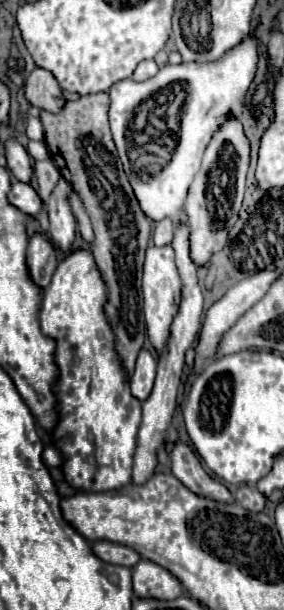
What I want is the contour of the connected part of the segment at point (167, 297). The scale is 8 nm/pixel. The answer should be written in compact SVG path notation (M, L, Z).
M151 245L147 249L147 257L145 257L145 267L143 267L143 301L145 301L145 323L147 323L147 337L151 341L151 345L155 347L157 353L161 353L165 349L165 343L169 339L169 329L171 323L175 319L175 315L179 313L179 303L181 303L181 279L175 267L175 253L173 249L167 247L155 247Z

